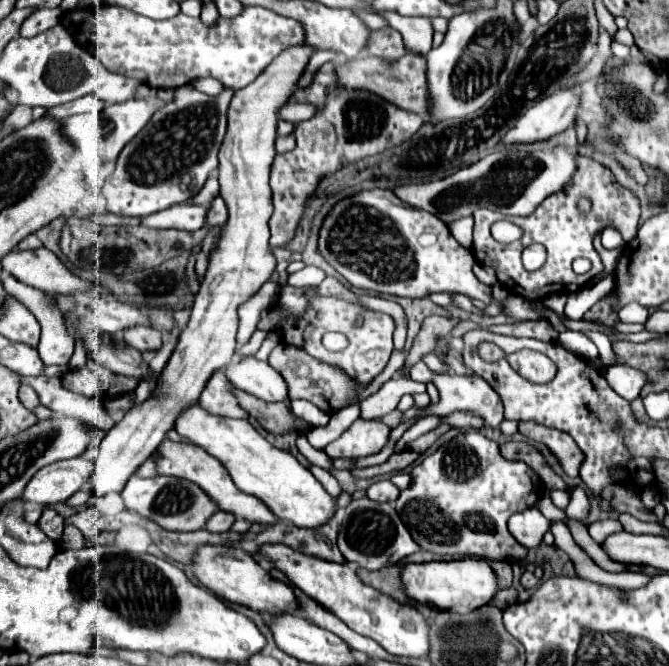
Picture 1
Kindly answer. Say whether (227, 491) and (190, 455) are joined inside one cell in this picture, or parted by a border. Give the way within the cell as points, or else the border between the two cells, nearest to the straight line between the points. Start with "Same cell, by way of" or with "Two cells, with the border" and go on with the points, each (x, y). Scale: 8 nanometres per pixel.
Same cell, by way of (207, 471)

